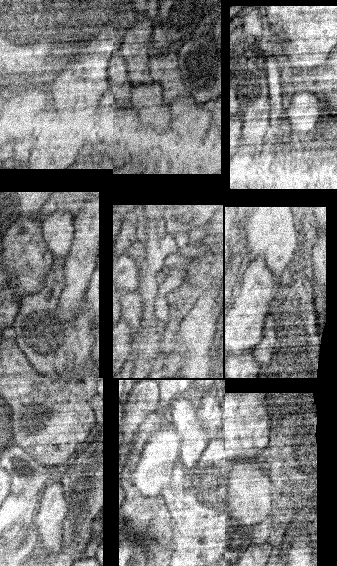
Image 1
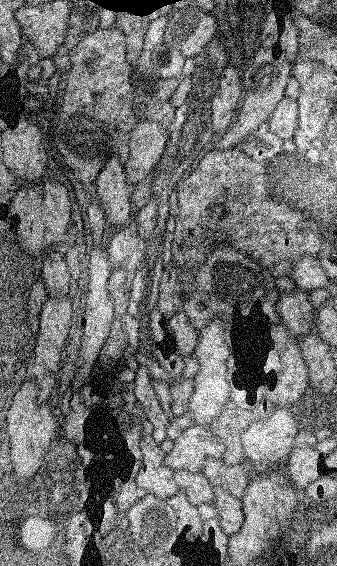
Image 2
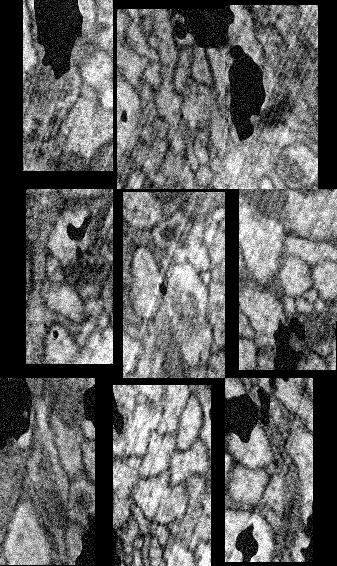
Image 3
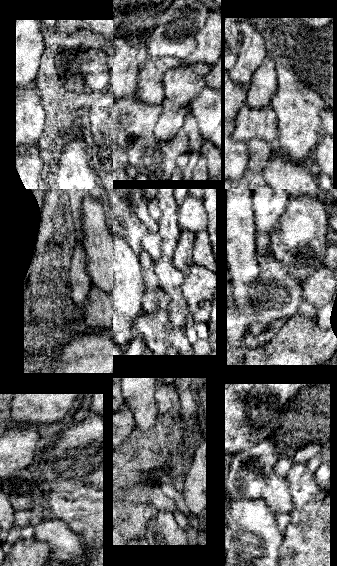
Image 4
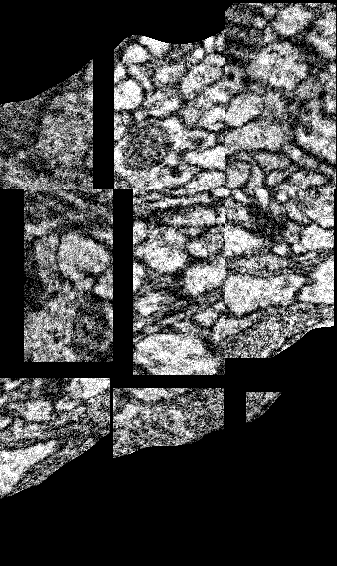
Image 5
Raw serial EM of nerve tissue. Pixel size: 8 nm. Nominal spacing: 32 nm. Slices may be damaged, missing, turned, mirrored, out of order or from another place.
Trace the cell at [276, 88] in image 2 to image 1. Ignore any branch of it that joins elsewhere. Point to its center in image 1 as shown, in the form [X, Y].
[11, 537]

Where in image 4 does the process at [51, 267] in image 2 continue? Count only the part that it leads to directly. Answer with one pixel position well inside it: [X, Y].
[99, 312]

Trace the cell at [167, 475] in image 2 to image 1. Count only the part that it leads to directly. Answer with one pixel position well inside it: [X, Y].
[188, 119]

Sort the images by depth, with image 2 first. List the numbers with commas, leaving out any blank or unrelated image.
2, 5, 1, 3, 4

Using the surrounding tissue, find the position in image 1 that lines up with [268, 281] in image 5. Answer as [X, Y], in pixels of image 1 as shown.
[245, 294]

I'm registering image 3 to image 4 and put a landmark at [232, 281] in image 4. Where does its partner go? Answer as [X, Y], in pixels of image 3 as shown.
[215, 87]

